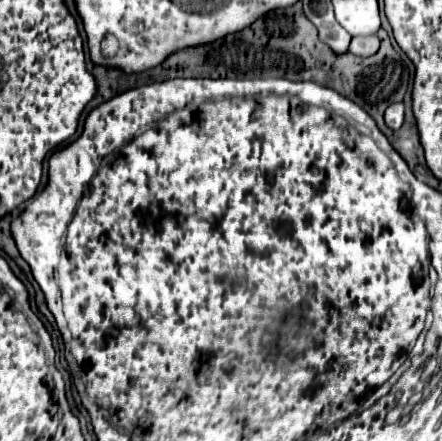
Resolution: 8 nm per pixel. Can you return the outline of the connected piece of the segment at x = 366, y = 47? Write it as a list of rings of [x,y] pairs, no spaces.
[[[356,36],[356,38],[352,38],[348,50],[350,50],[352,54],[364,58],[364,56],[372,56],[372,54],[376,54],[378,46],[380,46],[378,36]]]

